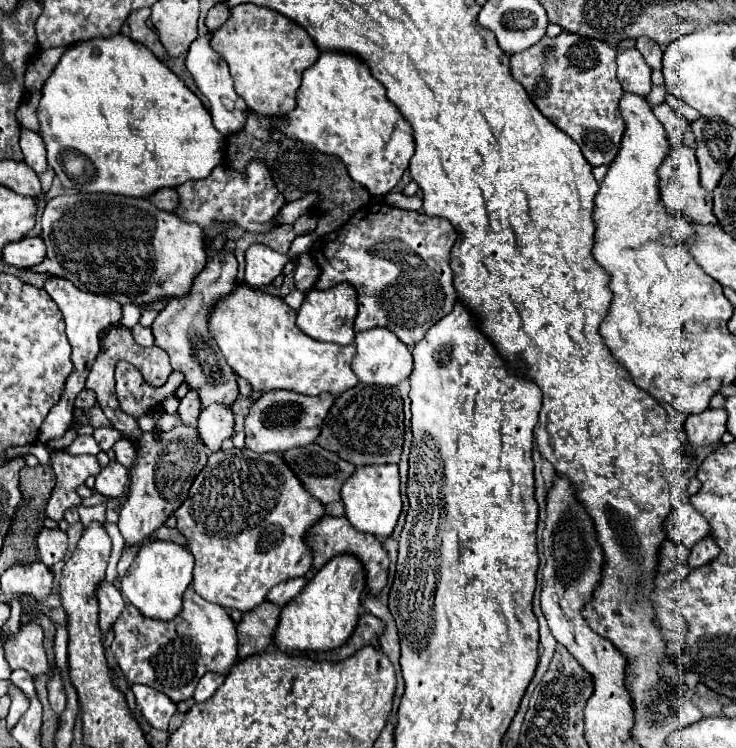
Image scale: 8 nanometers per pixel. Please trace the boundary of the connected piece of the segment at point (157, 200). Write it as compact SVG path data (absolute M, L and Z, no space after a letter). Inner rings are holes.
M160 188L152 196L146 196L146 200L152 202L158 210L168 210L168 212L172 212L178 204L178 196L176 196L174 188Z

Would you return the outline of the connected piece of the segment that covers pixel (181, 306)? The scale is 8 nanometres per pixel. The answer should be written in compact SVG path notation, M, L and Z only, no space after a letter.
M224 250L216 252L200 276L194 278L192 288L186 296L172 298L168 306L156 316L152 324L154 344L172 356L172 370L184 374L184 384L188 390L196 392L202 404L202 410L210 404L232 406L238 400L238 382L234 370L226 364L222 352L212 344L208 336L208 312L218 298L228 294L236 284L236 258Z

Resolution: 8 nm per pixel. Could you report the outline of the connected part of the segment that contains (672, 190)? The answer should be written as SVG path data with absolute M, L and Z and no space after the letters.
M670 146L668 156L664 158L664 162L660 164L658 170L658 178L660 178L660 202L672 210L676 210L678 214L700 222L700 224L718 224L716 216L712 214L712 196L700 186L698 180L698 162L694 156L694 150L690 146Z

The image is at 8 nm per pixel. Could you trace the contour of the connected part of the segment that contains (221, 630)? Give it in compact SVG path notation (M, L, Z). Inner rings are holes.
M192 586L184 592L184 606L178 612L174 620L154 620L140 614L140 610L132 604L126 604L120 618L114 624L114 642L112 652L116 656L116 662L120 670L126 676L126 682L130 684L146 684L160 692L164 692L172 702L184 702L192 698L198 678L202 678L206 672L218 672L228 674L230 668L238 662L238 640L236 640L236 624L228 616L228 612L222 606L206 602L202 596L198 596Z

